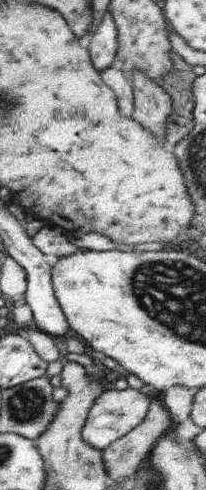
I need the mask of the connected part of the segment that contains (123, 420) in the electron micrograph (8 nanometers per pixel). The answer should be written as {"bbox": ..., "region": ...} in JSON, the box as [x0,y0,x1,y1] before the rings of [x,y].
{"bbox":[83,386,153,451],"region":[[[130,386],[123,390],[114,389],[103,392],[95,401],[94,407],[86,420],[83,429],[84,439],[95,448],[105,451],[116,440],[123,438],[127,433],[137,428],[150,412],[153,400],[145,390],[137,390]]]}

